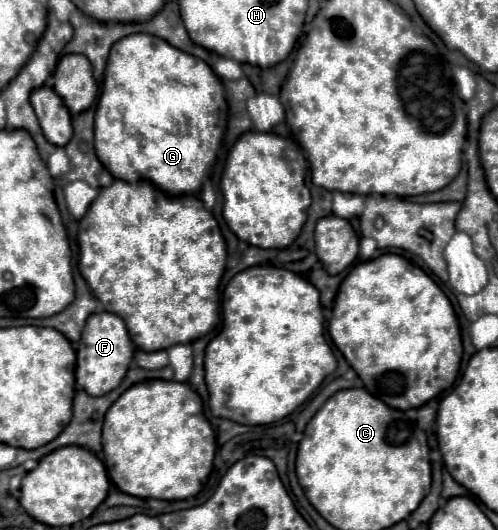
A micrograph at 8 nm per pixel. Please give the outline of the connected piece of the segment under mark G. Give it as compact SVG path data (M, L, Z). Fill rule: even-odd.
M130 34L112 46L96 108L94 146L114 178L144 180L168 196L194 194L206 180L226 124L224 86L206 62L152 34Z

